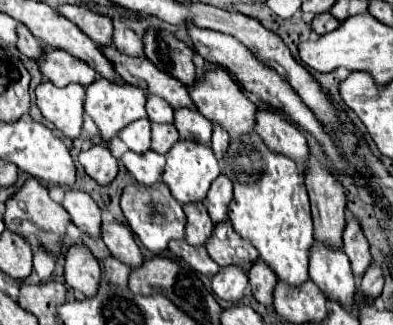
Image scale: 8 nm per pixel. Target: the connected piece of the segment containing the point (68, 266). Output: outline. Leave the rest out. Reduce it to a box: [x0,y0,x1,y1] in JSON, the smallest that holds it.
[65,246,101,296]

